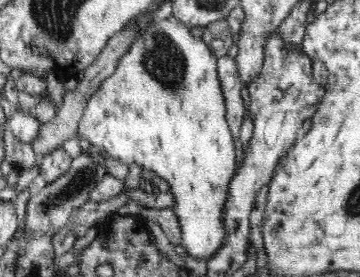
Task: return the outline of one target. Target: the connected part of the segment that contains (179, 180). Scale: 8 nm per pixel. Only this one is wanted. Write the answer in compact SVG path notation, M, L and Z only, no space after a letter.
M174 16L162 22L155 22L152 19L151 23L147 23L147 27L143 27L143 31L137 35L137 39L131 45L129 51L119 57L119 63L117 63L114 73L108 79L105 79L102 85L89 98L87 105L83 109L83 115L79 120L76 136L79 140L87 139L92 145L104 149L108 155L129 166L133 165L133 163L140 165L153 171L157 178L165 179L169 184L169 192L174 197L172 209L175 212L175 216L177 216L177 220L179 220L183 247L193 259L205 259L205 261L208 261L225 245L227 232L225 232L225 226L223 226L223 207L225 207L225 201L227 201L227 187L229 187L239 163L239 150L234 143L228 121L226 120L226 103L224 102L222 87L218 79L218 57L211 53L202 38L193 36L191 29L185 26L184 23L179 22Z

